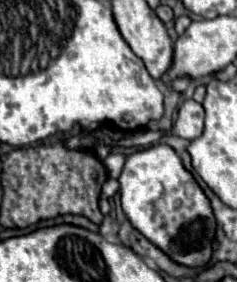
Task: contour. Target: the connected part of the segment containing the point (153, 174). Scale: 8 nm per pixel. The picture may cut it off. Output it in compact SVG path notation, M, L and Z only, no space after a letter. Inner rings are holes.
M156 144L146 150L138 150L126 158L126 164L122 168L122 174L118 178L120 182L120 200L122 210L126 212L132 226L142 232L150 242L154 242L160 250L164 250L172 260L186 264L186 266L204 266L212 256L212 238L214 238L214 214L210 210L210 204L196 184L194 176L182 166L182 160L168 144Z

